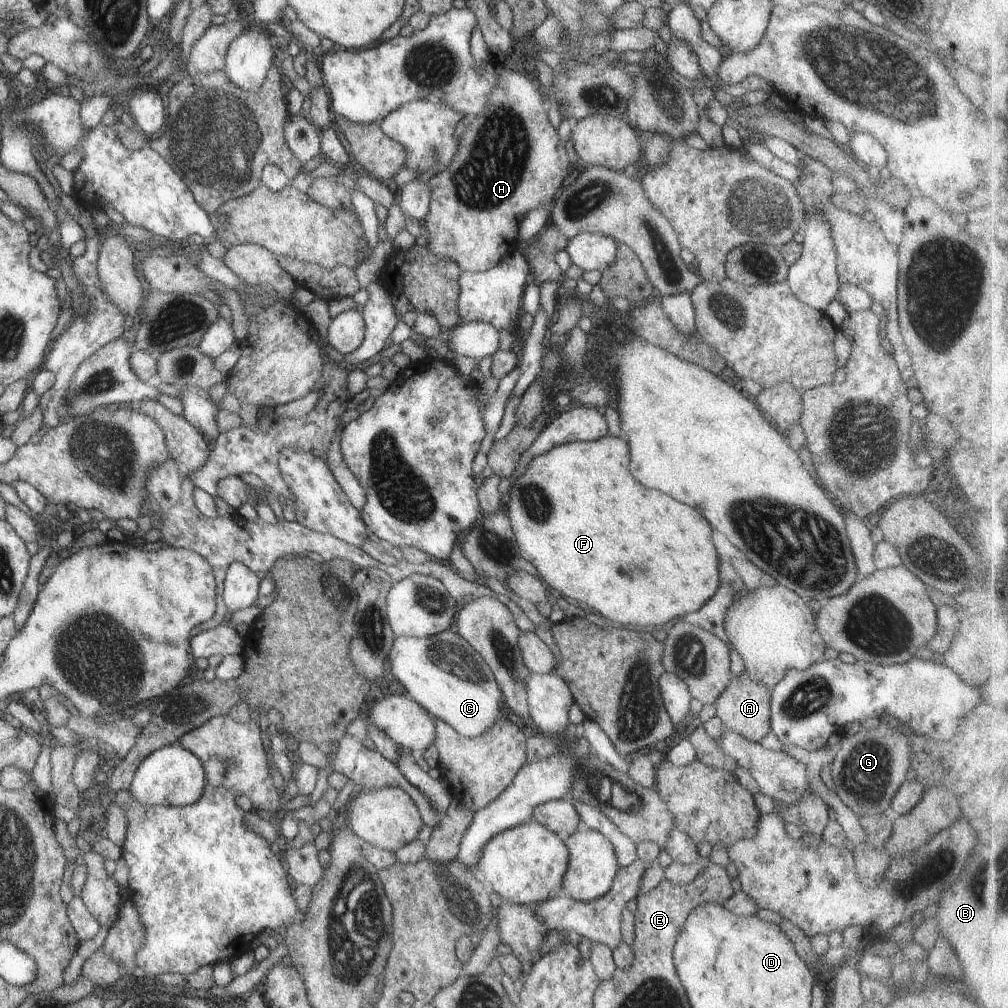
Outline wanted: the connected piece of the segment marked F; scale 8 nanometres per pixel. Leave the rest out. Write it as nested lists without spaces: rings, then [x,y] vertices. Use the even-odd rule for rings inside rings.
[[[606,435],[595,441],[576,441],[573,443],[564,443],[552,447],[549,451],[531,458],[525,471],[520,473],[511,484],[508,493],[508,503],[503,506],[506,516],[510,521],[512,532],[522,558],[525,558],[550,588],[560,592],[562,597],[576,600],[580,604],[586,604],[588,608],[596,610],[598,615],[605,619],[610,618],[618,624],[632,624],[632,626],[652,626],[652,624],[670,625],[683,618],[688,613],[696,612],[709,598],[712,598],[720,583],[720,574],[718,573],[719,556],[714,548],[714,542],[710,538],[710,526],[708,522],[696,512],[694,508],[680,504],[672,500],[670,496],[650,490],[642,486],[640,482],[634,480],[634,476],[628,472],[628,444],[621,437]]]

